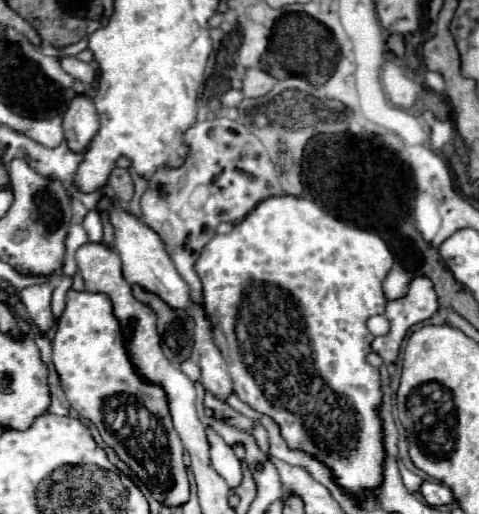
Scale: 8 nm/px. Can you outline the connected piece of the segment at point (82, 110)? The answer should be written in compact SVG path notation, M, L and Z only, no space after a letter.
M86 93L76 95L64 115L64 133L70 149L76 153L86 151L98 127L100 127L100 121L96 115L94 101Z

